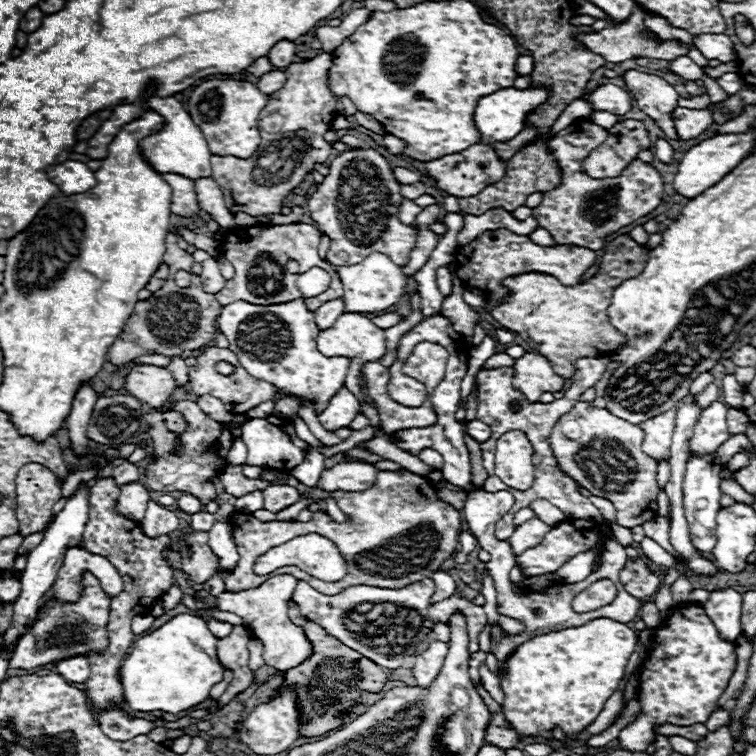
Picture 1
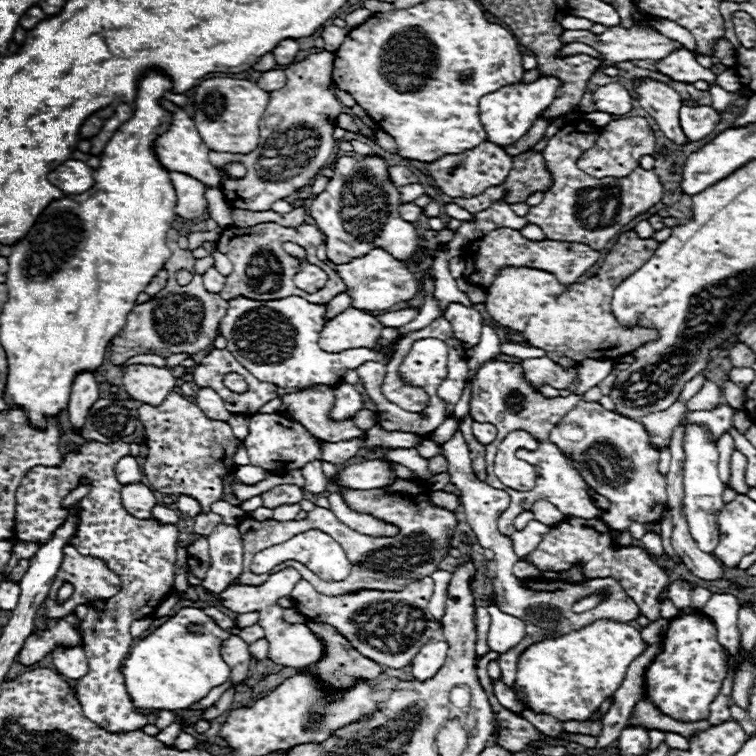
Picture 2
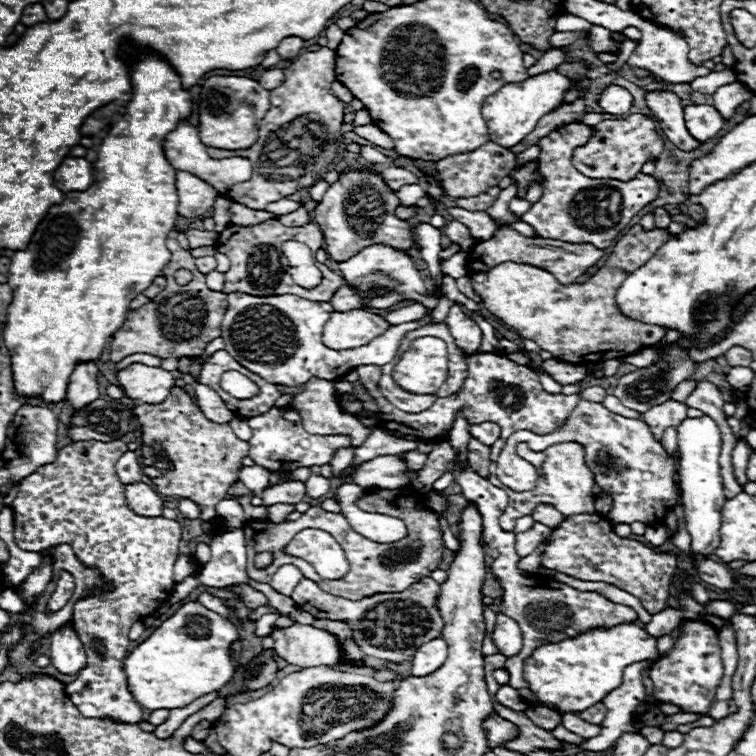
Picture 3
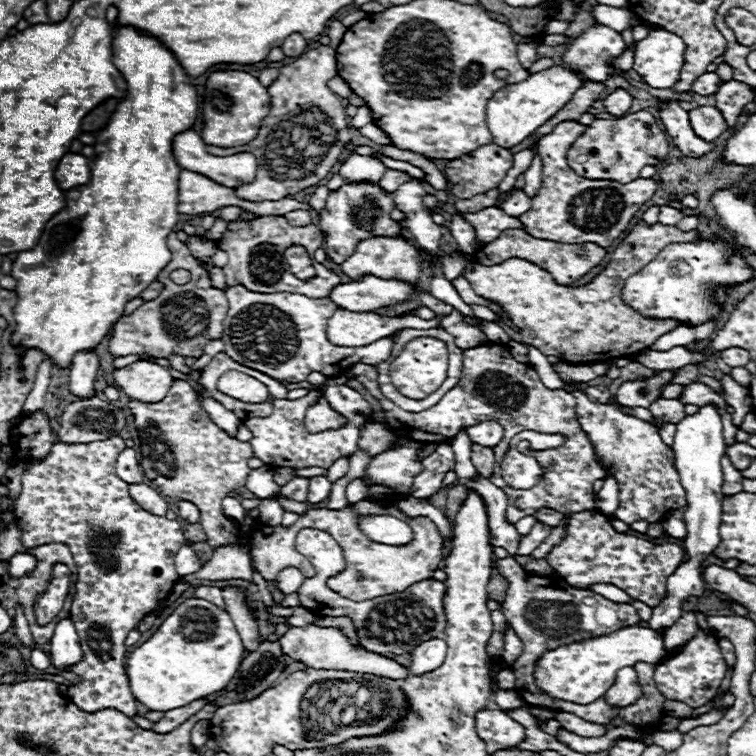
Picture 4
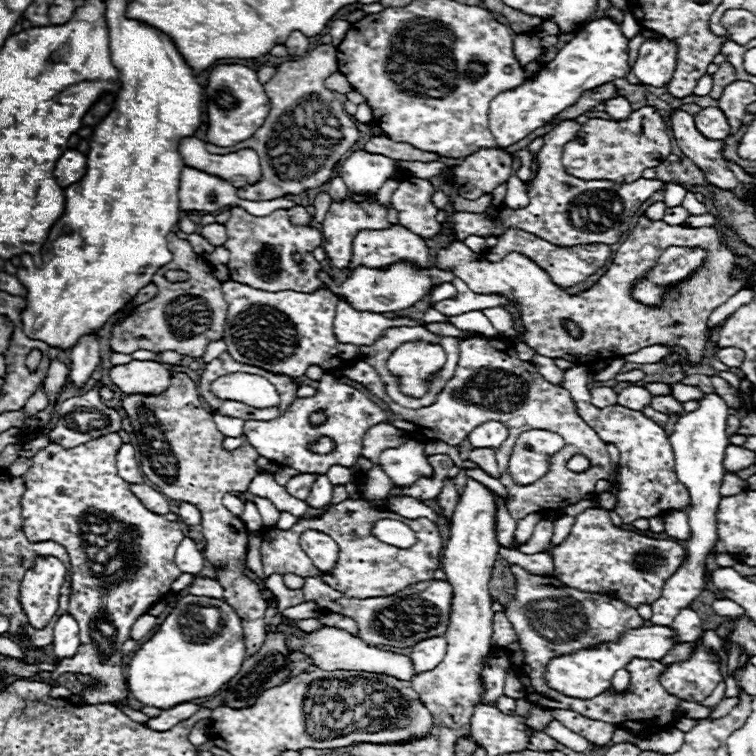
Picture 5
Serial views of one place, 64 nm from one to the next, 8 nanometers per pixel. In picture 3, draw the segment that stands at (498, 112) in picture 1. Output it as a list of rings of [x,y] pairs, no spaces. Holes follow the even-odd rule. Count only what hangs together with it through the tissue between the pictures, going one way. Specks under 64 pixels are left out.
[[[556,70],[532,76],[518,84],[502,86],[502,90],[486,98],[486,102],[482,104],[482,116],[486,120],[490,140],[502,148],[512,148],[518,142],[522,142],[536,128],[542,116],[550,114],[564,102],[564,94],[566,90],[570,90],[570,86],[572,86],[570,78],[558,74]]]

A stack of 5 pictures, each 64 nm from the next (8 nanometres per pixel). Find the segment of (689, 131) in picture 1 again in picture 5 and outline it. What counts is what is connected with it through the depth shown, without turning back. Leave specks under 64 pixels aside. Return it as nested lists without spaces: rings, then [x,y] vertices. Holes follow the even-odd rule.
[[[704,108],[702,112],[694,114],[694,122],[696,122],[696,128],[702,132],[702,136],[710,140],[724,140],[730,134],[728,120],[724,112],[718,108]]]

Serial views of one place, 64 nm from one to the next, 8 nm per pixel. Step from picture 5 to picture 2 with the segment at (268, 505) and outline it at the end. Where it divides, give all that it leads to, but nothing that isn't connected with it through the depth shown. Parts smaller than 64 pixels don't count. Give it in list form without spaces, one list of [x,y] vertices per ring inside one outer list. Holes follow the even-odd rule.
[[[284,504],[284,506],[278,506],[274,508],[274,520],[292,520],[296,514],[300,512],[300,506],[298,504]]]

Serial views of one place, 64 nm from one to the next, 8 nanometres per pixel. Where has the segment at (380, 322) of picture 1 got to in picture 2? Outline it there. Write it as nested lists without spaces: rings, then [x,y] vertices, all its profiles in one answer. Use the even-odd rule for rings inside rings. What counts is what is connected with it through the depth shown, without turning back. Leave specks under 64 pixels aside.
[[[404,308],[404,310],[396,310],[396,312],[388,312],[388,314],[382,314],[378,316],[378,320],[384,324],[384,326],[402,326],[402,324],[408,324],[416,318],[420,308]]]

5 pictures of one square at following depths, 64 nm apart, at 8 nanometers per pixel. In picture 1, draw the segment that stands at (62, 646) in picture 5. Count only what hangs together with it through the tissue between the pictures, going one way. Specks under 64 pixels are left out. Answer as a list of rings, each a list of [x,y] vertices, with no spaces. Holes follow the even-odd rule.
[[[78,656],[78,658],[68,658],[68,660],[62,660],[62,662],[56,662],[54,668],[68,682],[84,682],[88,678],[88,674],[90,674],[90,664],[88,664],[86,656]]]

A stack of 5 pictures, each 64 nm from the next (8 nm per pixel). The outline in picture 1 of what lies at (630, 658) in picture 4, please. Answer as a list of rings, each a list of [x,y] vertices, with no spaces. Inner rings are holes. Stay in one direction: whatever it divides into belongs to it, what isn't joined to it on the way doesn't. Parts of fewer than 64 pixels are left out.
[[[596,618],[584,626],[550,632],[522,644],[508,662],[508,676],[500,678],[506,702],[506,720],[524,736],[552,738],[548,730],[558,724],[568,738],[578,736],[618,690],[638,634],[622,622]]]

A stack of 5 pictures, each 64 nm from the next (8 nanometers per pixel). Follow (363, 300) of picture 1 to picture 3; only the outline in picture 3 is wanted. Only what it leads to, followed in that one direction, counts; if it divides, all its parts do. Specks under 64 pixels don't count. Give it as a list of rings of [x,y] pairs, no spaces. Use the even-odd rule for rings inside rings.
[[[374,244],[374,246],[362,248],[354,258],[340,264],[340,274],[344,276],[344,280],[350,286],[356,286],[360,290],[366,290],[372,282],[382,284],[382,286],[394,286],[394,290],[396,290],[394,294],[376,296],[376,298],[368,300],[370,308],[388,308],[388,306],[396,304],[396,302],[404,300],[404,298],[412,298],[412,300],[424,304],[430,310],[434,310],[438,306],[438,298],[428,296],[428,288],[424,286],[424,280],[420,278],[420,272],[416,270],[410,254],[404,252],[404,250],[394,250],[392,246],[386,246],[386,244]]]

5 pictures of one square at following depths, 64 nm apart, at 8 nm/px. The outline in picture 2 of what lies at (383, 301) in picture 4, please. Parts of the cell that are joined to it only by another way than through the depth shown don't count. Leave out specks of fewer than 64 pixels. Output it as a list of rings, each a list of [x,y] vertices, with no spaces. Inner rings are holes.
[[[342,292],[336,298],[332,298],[326,306],[328,306],[326,320],[332,320],[336,314],[340,314],[340,312],[344,312],[344,310],[348,310],[352,306],[352,298],[348,296],[348,292]]]

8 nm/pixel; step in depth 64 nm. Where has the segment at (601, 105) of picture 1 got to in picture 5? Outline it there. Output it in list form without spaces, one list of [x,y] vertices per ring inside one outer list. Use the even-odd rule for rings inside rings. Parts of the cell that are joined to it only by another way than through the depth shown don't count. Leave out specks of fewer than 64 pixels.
[[[624,96],[606,100],[604,106],[606,106],[604,112],[606,112],[610,118],[618,118],[618,120],[622,120],[622,118],[628,118],[628,116],[632,114],[632,106],[630,106],[630,102],[628,102]]]

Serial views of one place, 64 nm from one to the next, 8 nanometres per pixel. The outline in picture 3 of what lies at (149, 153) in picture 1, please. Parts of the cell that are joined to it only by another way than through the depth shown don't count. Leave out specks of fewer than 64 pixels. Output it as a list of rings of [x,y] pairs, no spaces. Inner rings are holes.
[[[182,122],[174,132],[170,132],[170,136],[164,140],[164,152],[176,170],[190,172],[210,182],[216,190],[228,190],[228,186],[234,186],[234,182],[250,180],[250,174],[252,174],[252,162],[248,158],[242,158],[242,156],[232,156],[232,158],[222,158],[222,160],[210,158],[206,154],[206,146],[200,142],[198,128],[192,126],[190,122]]]

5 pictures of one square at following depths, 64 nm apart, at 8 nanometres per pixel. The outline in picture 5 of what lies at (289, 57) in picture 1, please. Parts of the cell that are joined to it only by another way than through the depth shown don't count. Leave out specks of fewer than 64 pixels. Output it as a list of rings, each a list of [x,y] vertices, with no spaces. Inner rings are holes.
[[[294,32],[294,34],[290,34],[290,38],[284,44],[286,44],[290,56],[302,56],[310,48],[310,38],[306,38],[302,32]]]

